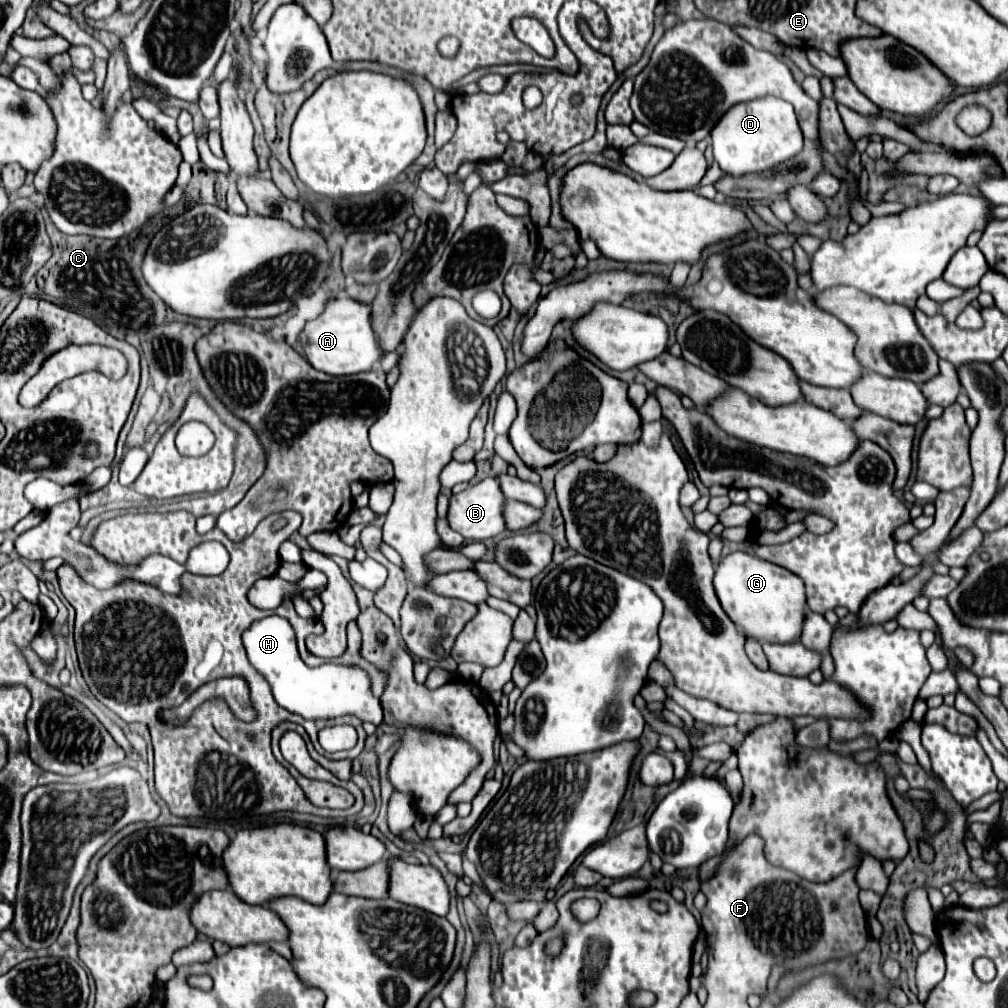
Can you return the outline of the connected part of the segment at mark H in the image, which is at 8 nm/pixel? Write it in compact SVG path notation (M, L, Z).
M278 615L260 619L260 621L252 623L252 627L248 631L244 631L242 639L244 639L246 651L248 651L250 663L270 681L274 699L278 701L278 705L282 705L290 713L302 715L304 719L334 719L334 717L342 717L342 715L354 715L360 721L368 721L374 725L382 723L382 705L380 705L380 699L376 699L372 695L368 673L358 665L334 665L334 663L324 663L320 667L304 665L304 661L298 655L298 649L296 649L294 629L290 627L290 623L286 619L282 619Z

